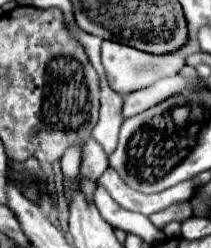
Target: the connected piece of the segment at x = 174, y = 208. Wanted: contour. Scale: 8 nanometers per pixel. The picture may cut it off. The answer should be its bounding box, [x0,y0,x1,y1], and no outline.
[150,201,194,229]

